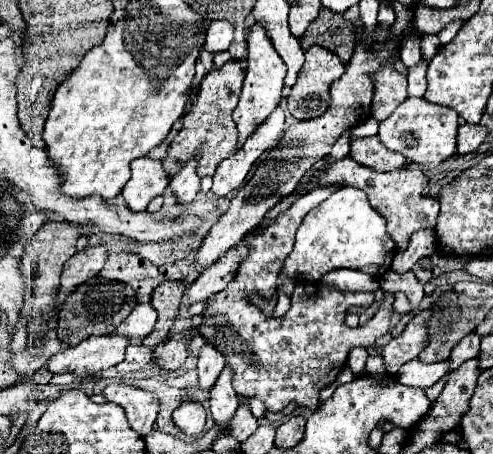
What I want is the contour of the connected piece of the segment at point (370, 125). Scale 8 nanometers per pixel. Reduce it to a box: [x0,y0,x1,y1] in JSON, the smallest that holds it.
[351,118,379,140]

